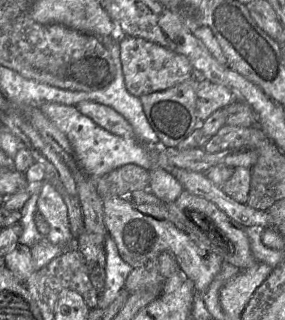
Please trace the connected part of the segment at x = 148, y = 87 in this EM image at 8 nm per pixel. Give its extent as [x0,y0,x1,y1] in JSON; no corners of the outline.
[119,35,196,97]

